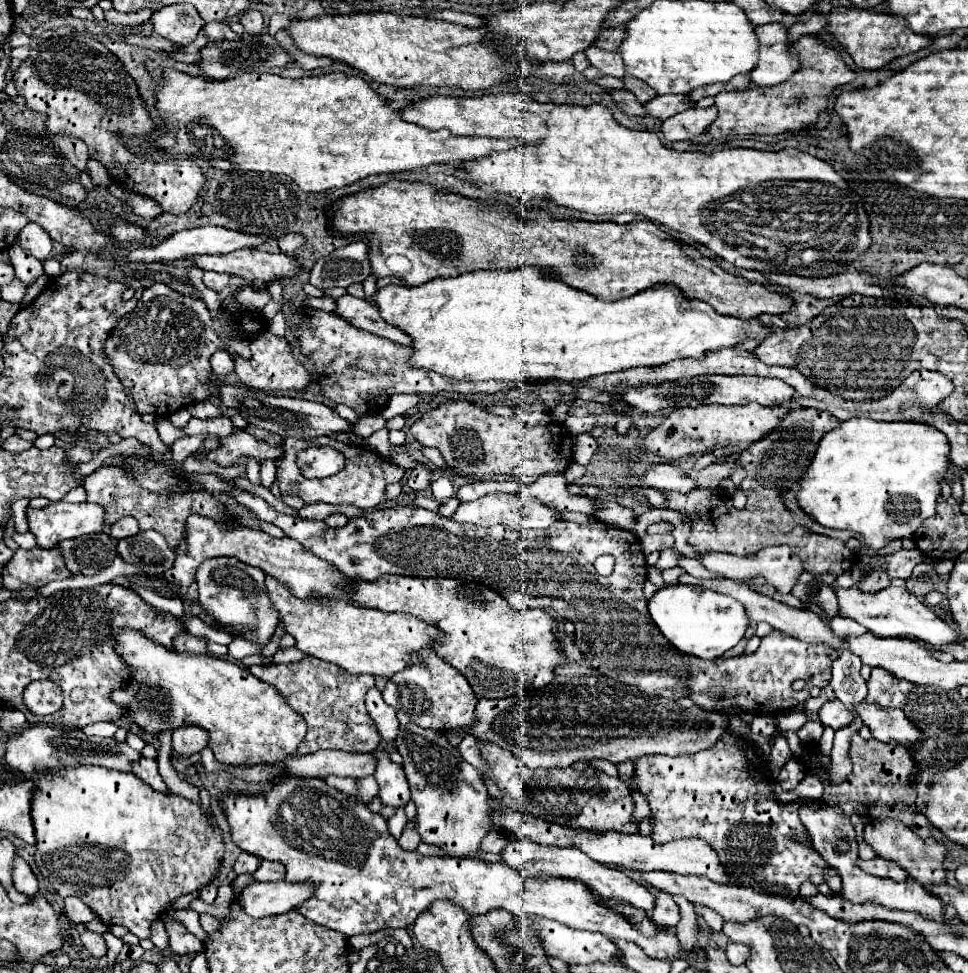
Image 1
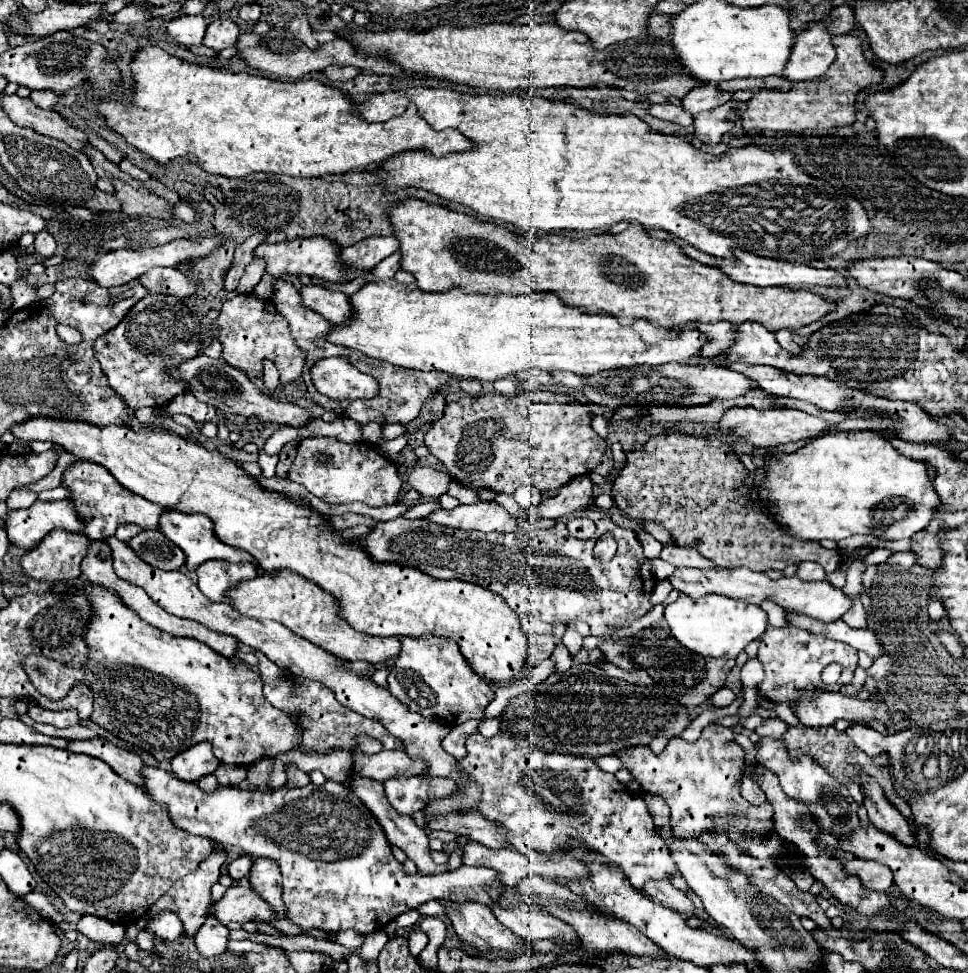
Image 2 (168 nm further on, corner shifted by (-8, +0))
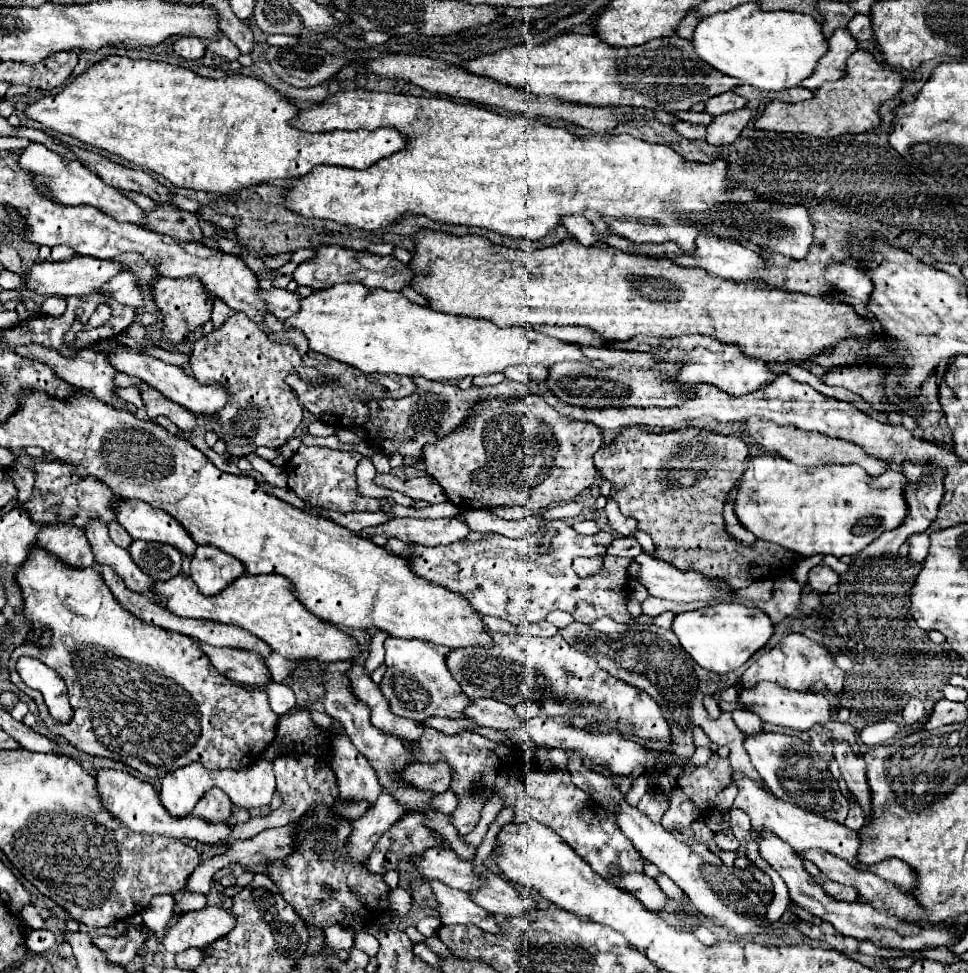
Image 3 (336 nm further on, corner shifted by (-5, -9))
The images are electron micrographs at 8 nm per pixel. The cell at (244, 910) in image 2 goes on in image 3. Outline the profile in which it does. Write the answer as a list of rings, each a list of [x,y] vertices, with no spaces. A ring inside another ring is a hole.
[[[204,907],[184,913],[176,925],[162,937],[162,945],[170,953],[180,953],[190,947],[204,947],[228,935],[236,925],[236,917],[224,907]]]

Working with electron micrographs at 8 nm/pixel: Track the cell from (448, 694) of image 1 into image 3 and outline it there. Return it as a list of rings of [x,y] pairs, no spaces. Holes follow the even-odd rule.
[[[386,639],[386,673],[382,677],[380,689],[390,701],[390,707],[396,715],[408,717],[424,723],[428,717],[448,717],[448,719],[466,719],[464,711],[472,705],[472,699],[464,695],[460,683],[452,677],[446,667],[448,649],[436,647],[420,639]]]

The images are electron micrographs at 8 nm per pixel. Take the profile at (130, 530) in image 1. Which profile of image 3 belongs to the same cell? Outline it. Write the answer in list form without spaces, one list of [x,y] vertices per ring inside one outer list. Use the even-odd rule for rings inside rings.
[[[110,523],[108,527],[110,527],[110,539],[112,539],[116,545],[120,545],[120,547],[128,549],[128,547],[130,547],[130,543],[132,543],[130,533],[128,533],[128,531],[124,531],[124,527],[120,527],[120,523]]]

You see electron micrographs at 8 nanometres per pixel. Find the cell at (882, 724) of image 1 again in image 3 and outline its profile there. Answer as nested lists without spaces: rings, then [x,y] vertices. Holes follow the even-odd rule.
[[[768,681],[758,683],[754,689],[744,689],[742,695],[738,697],[738,701],[748,705],[762,721],[772,723],[772,725],[780,725],[780,727],[788,727],[788,729],[794,729],[794,731],[808,731],[814,725],[832,723],[834,715],[836,715],[836,711],[828,705],[826,695],[790,691],[790,689],[782,689],[776,683],[768,683]]]

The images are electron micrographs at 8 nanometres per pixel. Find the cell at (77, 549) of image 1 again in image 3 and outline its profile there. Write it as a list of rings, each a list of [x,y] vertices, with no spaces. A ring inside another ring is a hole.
[[[200,643],[214,667],[234,683],[264,687],[270,679],[270,671],[264,665],[264,659],[252,651],[238,651],[234,647],[212,647]]]

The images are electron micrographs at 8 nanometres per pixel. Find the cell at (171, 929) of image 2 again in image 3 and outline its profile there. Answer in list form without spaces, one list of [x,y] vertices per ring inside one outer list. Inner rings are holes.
[[[160,895],[152,899],[152,903],[144,909],[142,921],[156,933],[164,935],[170,927],[170,919],[174,915],[174,897],[172,895]]]

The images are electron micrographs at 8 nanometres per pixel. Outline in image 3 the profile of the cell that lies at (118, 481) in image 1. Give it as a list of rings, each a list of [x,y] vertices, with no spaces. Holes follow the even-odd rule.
[[[48,461],[48,463],[36,463],[34,467],[36,483],[34,483],[34,495],[24,503],[24,509],[32,515],[32,521],[38,525],[52,525],[52,523],[68,523],[74,527],[86,527],[88,521],[100,519],[102,523],[116,521],[116,499],[112,491],[98,479],[80,477],[76,473],[74,465],[66,465],[62,461]]]

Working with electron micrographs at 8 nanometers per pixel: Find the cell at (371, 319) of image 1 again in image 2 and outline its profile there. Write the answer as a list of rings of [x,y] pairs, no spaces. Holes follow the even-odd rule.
[[[303,286],[299,294],[301,294],[301,304],[305,308],[321,314],[333,324],[337,324],[339,320],[345,322],[347,318],[351,318],[349,296],[341,292],[329,292],[321,286]]]

